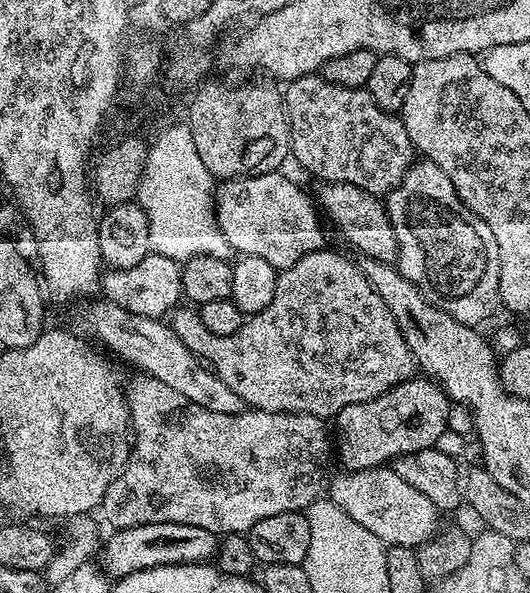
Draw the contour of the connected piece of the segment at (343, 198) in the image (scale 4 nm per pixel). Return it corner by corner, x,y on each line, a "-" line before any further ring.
333,182
318,187
318,205
322,213
339,229
344,240
355,250
360,250
364,259
372,262
394,263
399,256
397,234
393,232
393,224
387,215
387,207
380,195
371,194
365,188
357,188
357,184
341,184

